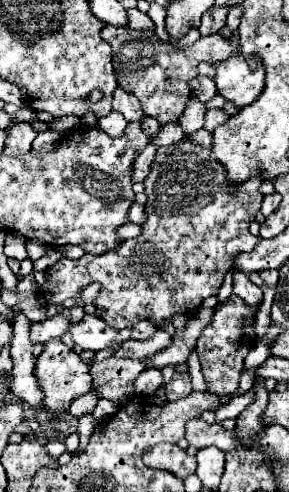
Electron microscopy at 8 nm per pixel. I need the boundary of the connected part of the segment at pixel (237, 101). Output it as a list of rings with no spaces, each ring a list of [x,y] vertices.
[[[234,54],[228,60],[222,60],[216,64],[216,86],[218,94],[230,100],[236,108],[244,108],[260,96],[264,90],[264,64],[260,64],[260,58],[252,60],[256,68],[250,68],[250,62],[244,58],[244,54]]]

